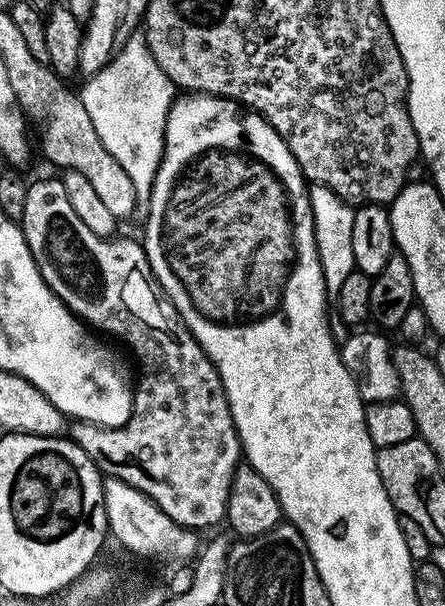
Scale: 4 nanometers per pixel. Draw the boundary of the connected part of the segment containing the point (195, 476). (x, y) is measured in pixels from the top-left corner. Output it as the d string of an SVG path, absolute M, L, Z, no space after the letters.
M55 176L55 178L39 178L36 182L32 181L28 185L25 192L25 212L21 219L21 225L25 240L29 244L29 252L37 264L45 284L49 284L51 291L86 325L102 332L104 335L112 334L113 337L120 338L131 349L132 355L130 354L130 357L132 359L135 357L139 361L139 370L143 373L140 378L138 375L137 381L134 383L133 393L135 399L131 405L129 420L124 426L104 428L102 426L94 426L92 422L75 420L69 426L70 437L93 459L96 468L106 477L125 480L125 484L145 492L145 496L153 499L157 504L157 508L161 508L161 512L165 512L165 516L169 516L169 520L173 520L177 524L186 526L187 529L196 532L203 532L206 526L215 526L218 522L222 523L227 516L227 501L229 500L231 481L235 475L236 468L241 464L239 433L233 424L231 405L225 396L225 388L221 384L221 376L217 372L217 368L209 360L209 356L201 348L201 344L189 333L187 325L179 319L179 314L176 310L166 301L161 300L160 291L152 279L151 269L147 263L147 253L143 250L142 245L136 239L134 242L131 238L119 238L120 236L102 238L97 236L97 232L91 232L89 227L77 217L77 212L73 212L73 204L69 204L69 196L65 196L65 184L62 177L59 176Z

